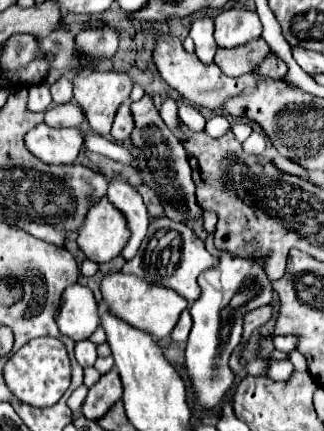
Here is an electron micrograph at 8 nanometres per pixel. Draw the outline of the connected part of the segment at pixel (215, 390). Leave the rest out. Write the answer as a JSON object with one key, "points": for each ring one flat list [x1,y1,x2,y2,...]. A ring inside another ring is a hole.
{"points":[[208,235,205,246,207,251,211,251,211,255,219,259,219,265,203,271,203,275,199,275,197,279,201,295,191,307,193,329,189,333,187,349,185,349,185,367,195,387,195,405,199,409,219,407,225,395,231,391,233,371,229,369,229,357,233,349,241,343,243,315,247,315,247,311,253,311,261,305,269,305,273,301,273,281,265,271,265,263,253,255,233,255,229,251,219,251,213,245,213,236],[247,283,255,283,255,297,241,307,231,307,229,303,233,295,243,291]]}

